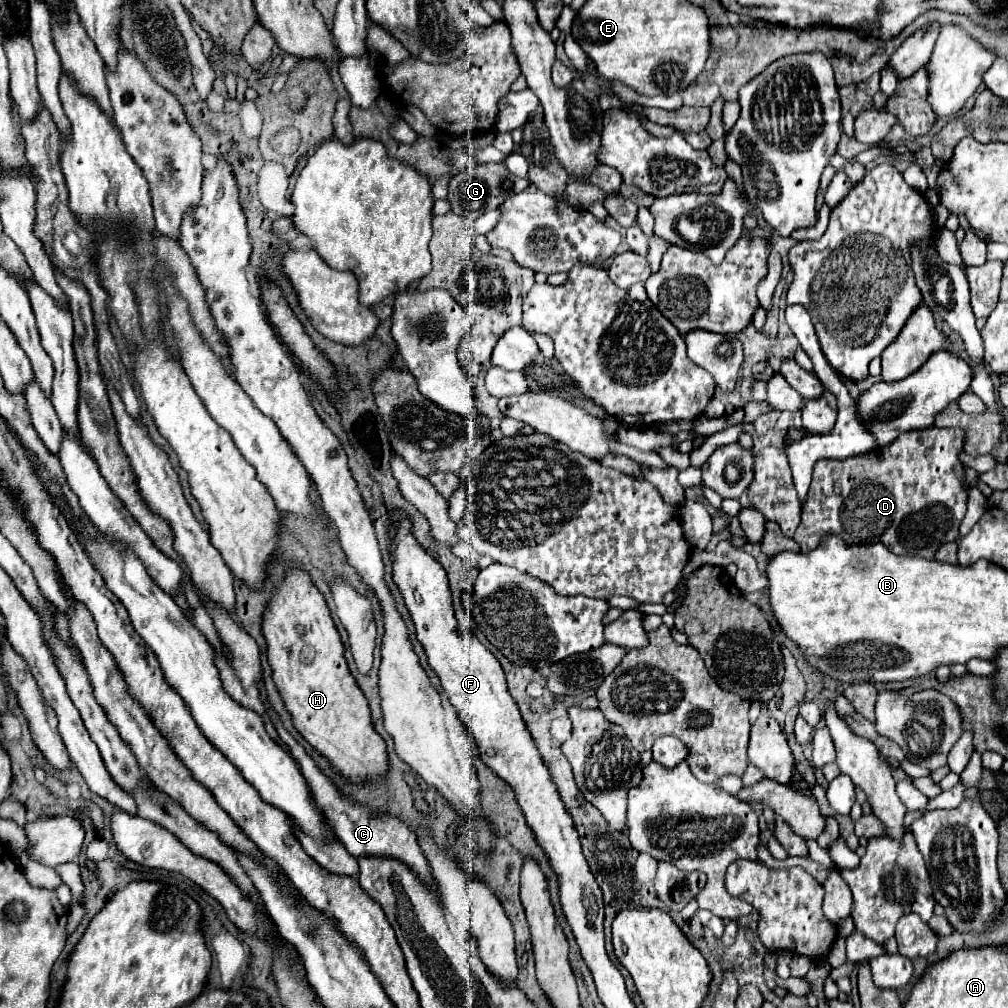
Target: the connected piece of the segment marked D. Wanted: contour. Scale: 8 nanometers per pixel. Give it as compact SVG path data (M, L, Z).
M926 427L898 435L888 447L878 447L870 453L848 457L844 461L820 459L814 465L808 499L802 509L802 521L794 533L794 541L802 553L810 553L828 535L850 539L850 543L884 543L896 555L918 555L934 559L940 545L960 539L960 523L966 513L968 491L964 487L964 465L960 453L964 451L966 433L958 427Z

